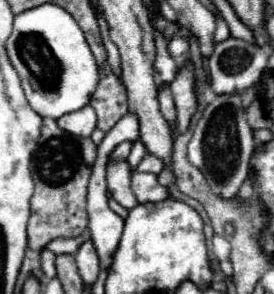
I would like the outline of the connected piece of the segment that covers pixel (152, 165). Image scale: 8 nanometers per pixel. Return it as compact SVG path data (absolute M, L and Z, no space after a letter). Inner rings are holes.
M147 154L141 164L137 166L137 172L153 172L153 174L159 174L161 170L165 168L165 162L153 154Z

